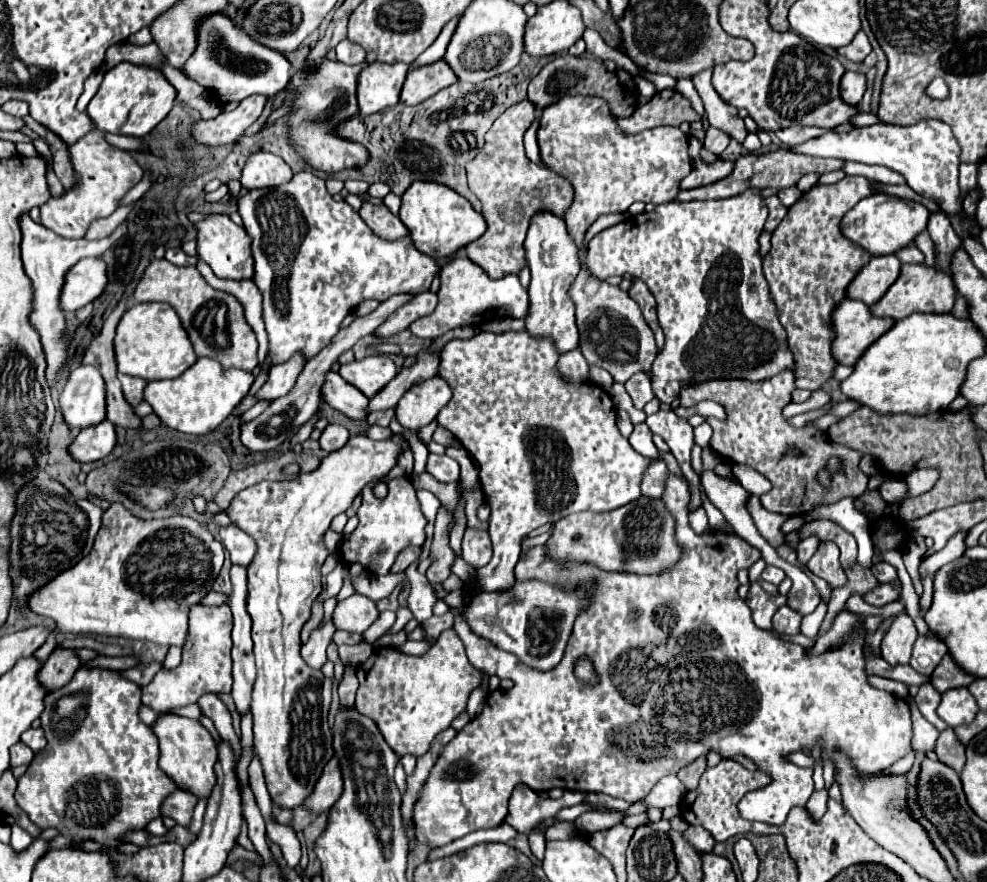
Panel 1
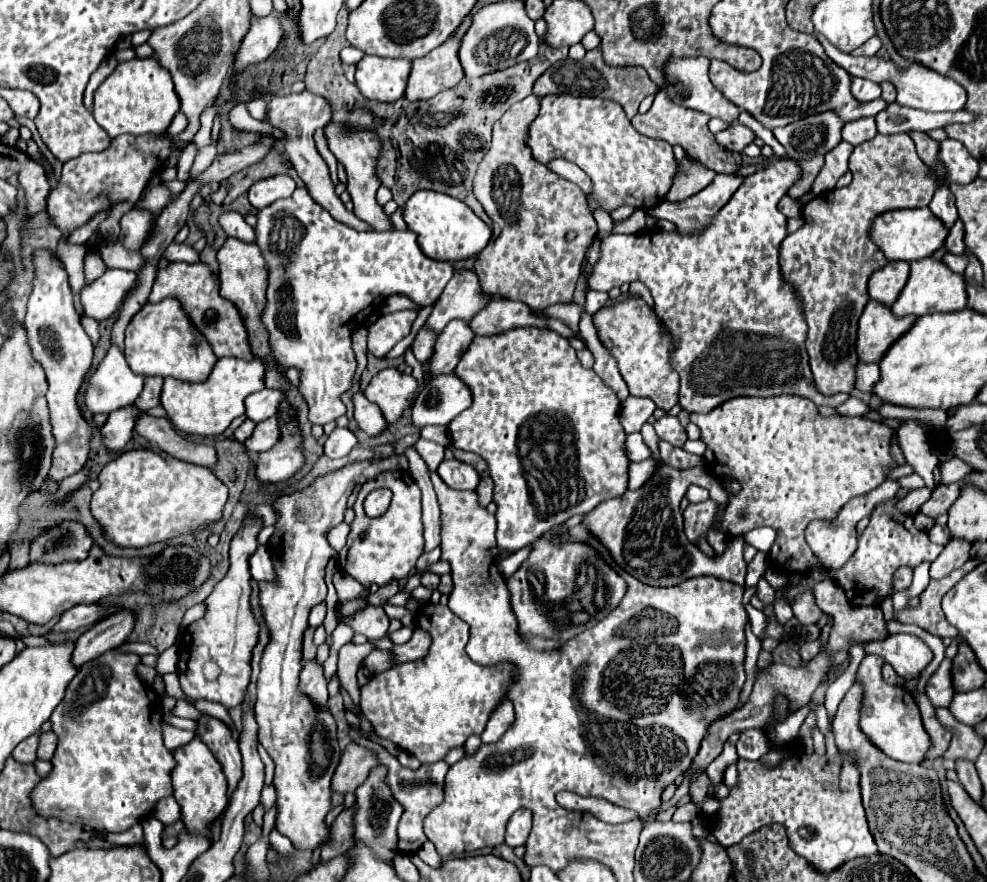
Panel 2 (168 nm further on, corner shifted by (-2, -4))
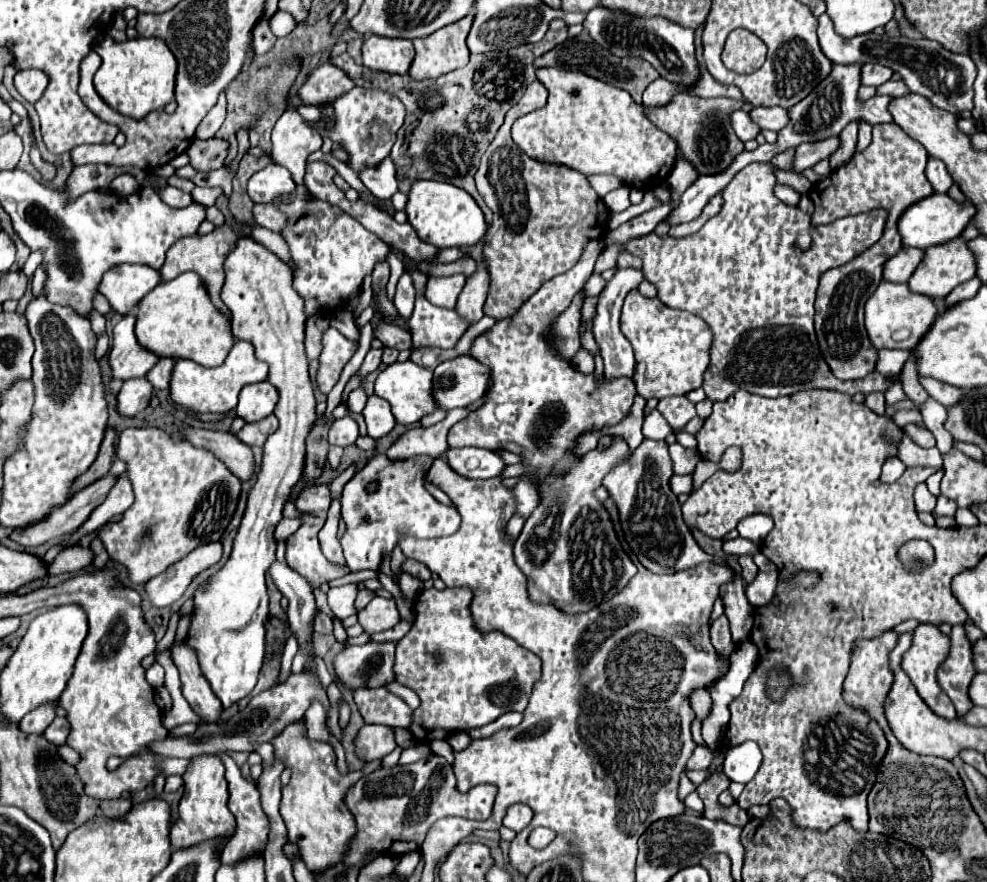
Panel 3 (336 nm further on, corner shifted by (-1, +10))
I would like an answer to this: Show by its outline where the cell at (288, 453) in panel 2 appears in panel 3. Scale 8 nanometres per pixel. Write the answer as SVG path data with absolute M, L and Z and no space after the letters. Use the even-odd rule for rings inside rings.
M243 236L225 260L225 276L221 300L231 312L233 336L253 344L255 356L269 364L269 382L279 392L275 408L279 428L265 442L261 472L249 494L231 558L209 578L207 592L195 592L193 600L197 612L187 634L187 644L197 652L203 676L223 708L229 708L251 694L263 666L265 620L269 616L265 576L271 562L275 562L277 550L273 530L283 518L291 488L303 474L305 438L317 414L313 384L309 378L309 360L303 344L307 316L303 316L303 298L293 288L293 272L265 246Z

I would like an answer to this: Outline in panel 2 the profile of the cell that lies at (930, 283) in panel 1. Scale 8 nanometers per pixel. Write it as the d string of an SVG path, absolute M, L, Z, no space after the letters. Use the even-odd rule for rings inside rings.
M916 260L910 262L910 276L906 286L902 288L896 304L892 304L892 312L896 316L924 316L930 312L956 312L966 308L966 288L964 278L952 270L948 270L940 260Z

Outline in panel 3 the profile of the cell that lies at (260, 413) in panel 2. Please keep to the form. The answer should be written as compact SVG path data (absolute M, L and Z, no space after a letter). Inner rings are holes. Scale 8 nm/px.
M257 382L251 386L245 386L239 394L239 404L235 408L237 416L245 422L259 422L273 414L275 402L279 400L279 394L271 382Z

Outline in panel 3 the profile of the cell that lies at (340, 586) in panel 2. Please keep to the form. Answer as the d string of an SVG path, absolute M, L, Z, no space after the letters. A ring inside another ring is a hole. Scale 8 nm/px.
M333 500L331 510L327 514L327 522L319 532L319 542L321 542L321 550L323 554L335 562L335 564L345 564L343 554L341 554L341 544L337 540L337 530L339 530L339 516L341 516L341 506L339 500Z

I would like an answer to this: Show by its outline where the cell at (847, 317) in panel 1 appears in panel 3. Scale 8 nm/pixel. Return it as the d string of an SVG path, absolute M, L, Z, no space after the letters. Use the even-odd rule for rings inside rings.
M883 280L875 294L865 304L865 328L877 350L881 348L901 348L913 350L919 338L927 334L931 322L935 322L939 310L929 296L921 296L909 290L907 284L891 284Z

